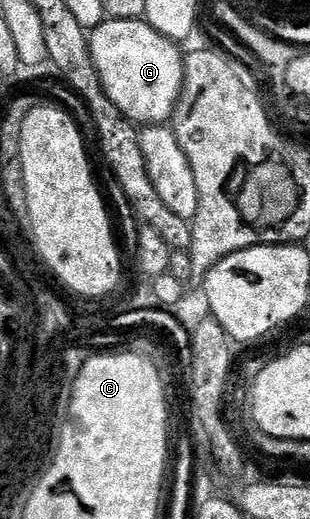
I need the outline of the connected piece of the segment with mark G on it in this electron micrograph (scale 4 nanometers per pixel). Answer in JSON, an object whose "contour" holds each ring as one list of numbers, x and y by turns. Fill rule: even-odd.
{"contour":[[105,18,90,35,93,63,101,77,101,85,110,101,121,110,125,118,136,125,164,125,176,114,176,102,184,88,185,56,173,40,158,33,143,18,120,20]]}

